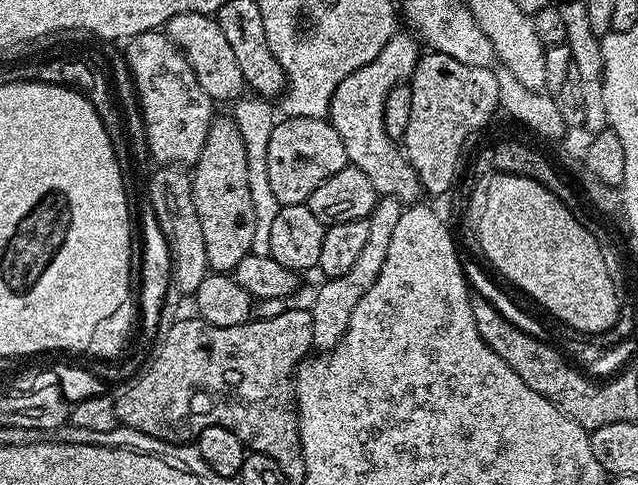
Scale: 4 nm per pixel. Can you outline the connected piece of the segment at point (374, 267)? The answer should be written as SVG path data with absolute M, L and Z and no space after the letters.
M377 198L376 207L367 218L370 230L364 248L358 252L354 265L346 273L342 273L342 277L325 278L324 284L317 289L316 296L311 296L312 346L317 352L330 351L346 333L346 325L350 325L350 313L354 313L354 305L358 305L358 301L368 292L370 285L374 285L378 273L381 272L382 261L386 261L386 249L390 247L390 236L398 226L401 210L402 204L399 199Z

